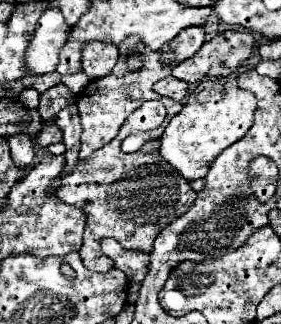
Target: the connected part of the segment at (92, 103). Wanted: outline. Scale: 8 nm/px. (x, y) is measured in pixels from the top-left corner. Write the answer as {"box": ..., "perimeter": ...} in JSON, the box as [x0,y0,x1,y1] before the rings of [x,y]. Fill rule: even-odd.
{"box":[77,26,205,162],"perimeter":[[[189,26],[189,28],[181,30],[167,46],[163,46],[157,52],[141,46],[137,40],[125,40],[123,48],[119,48],[119,60],[117,60],[115,68],[111,70],[111,74],[97,78],[97,80],[91,80],[89,86],[79,94],[77,106],[79,106],[82,126],[79,160],[85,162],[95,150],[109,144],[117,136],[119,126],[125,122],[125,118],[147,100],[161,100],[167,108],[167,116],[173,118],[179,112],[179,108],[183,106],[183,102],[175,102],[171,98],[159,96],[157,92],[153,92],[153,84],[171,74],[169,64],[187,60],[189,56],[193,56],[203,46],[203,42],[205,42],[203,26]],[[133,46],[135,46],[135,50],[139,50],[139,54],[143,54],[143,68],[139,68],[139,70],[127,68],[127,58],[129,58],[129,54],[133,54]]]}

